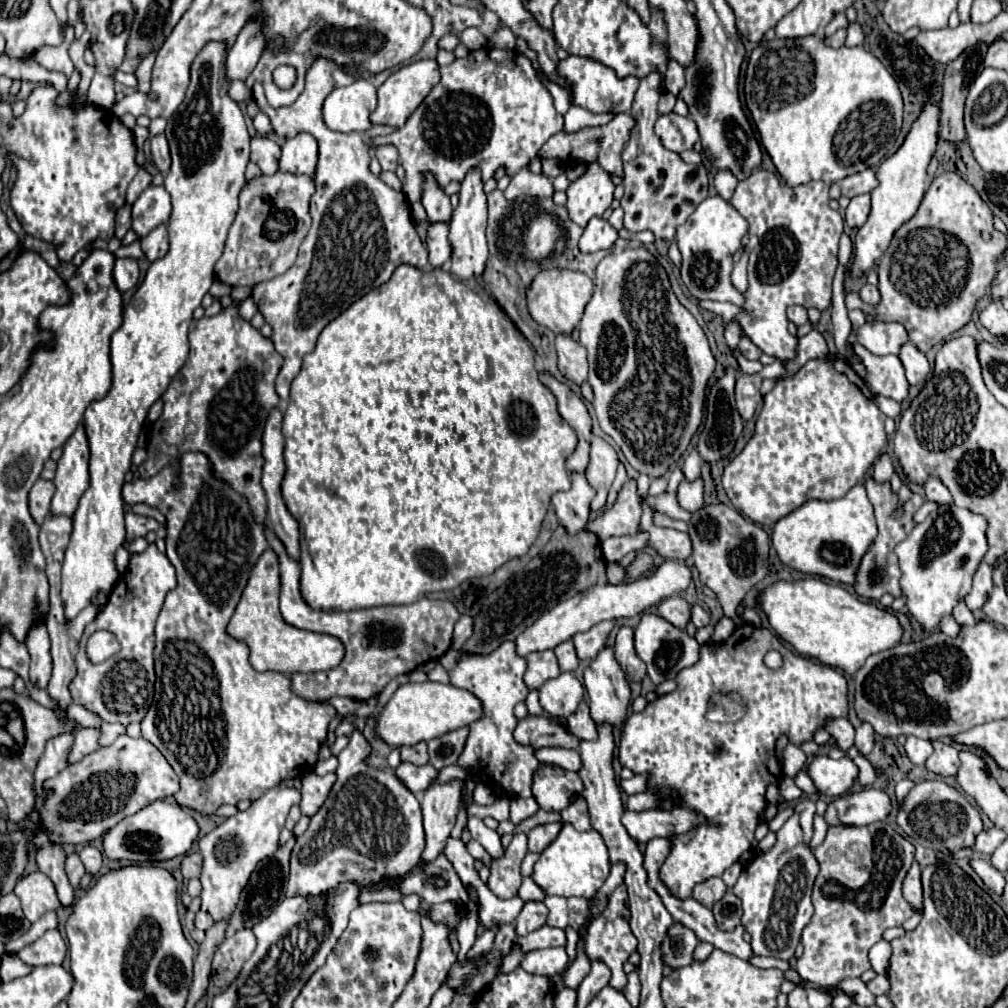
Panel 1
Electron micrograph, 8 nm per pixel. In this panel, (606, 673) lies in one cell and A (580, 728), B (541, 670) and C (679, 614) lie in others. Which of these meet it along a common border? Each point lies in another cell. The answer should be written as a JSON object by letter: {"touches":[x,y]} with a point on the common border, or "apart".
{"A":{"touches":[590,713]},"B":"apart","C":"apart"}

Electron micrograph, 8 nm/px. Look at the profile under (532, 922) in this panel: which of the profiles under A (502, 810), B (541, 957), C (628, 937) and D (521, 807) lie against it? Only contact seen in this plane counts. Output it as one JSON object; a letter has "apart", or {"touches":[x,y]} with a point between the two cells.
{"A":"apart","B":"apart","C":{"touches":[547,911]},"D":"apart"}

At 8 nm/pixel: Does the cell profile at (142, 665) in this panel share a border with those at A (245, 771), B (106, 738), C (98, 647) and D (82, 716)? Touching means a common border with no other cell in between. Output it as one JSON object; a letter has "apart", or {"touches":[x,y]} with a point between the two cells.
{"A":{"touches":[155,634]},"B":{"touches":[115,722]},"C":{"touches":[107,657]},"D":{"touches":[89,710]}}

